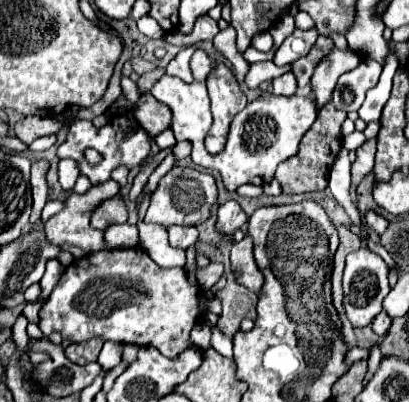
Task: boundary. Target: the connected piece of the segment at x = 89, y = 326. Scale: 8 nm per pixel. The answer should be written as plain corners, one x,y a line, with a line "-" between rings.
141,246
103,250
73,260
65,268
45,306
39,310
39,328
45,336
49,336
51,332
61,332
63,338
71,338
73,342
83,342
99,336
103,340
115,340
123,344
155,346
167,358
177,358
183,350
195,346
195,342
191,340
191,330
199,320
203,320
199,294
201,288
187,282
185,268
161,268
147,256

